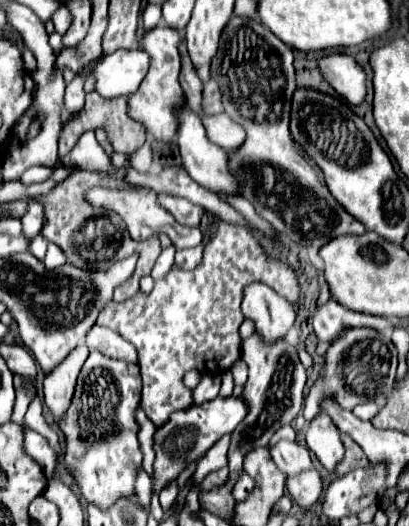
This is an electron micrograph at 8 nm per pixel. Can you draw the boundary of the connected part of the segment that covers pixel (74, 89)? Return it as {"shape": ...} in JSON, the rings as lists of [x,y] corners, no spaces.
{"shape":[[[81,71],[67,85],[67,89],[65,89],[65,109],[67,109],[67,113],[75,113],[75,111],[81,109],[81,105],[85,101],[85,91],[83,91],[85,79],[87,79],[87,71]]]}

